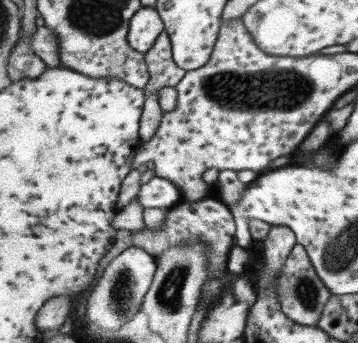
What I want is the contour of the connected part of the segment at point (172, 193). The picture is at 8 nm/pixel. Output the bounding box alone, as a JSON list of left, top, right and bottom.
[137,176,182,210]

